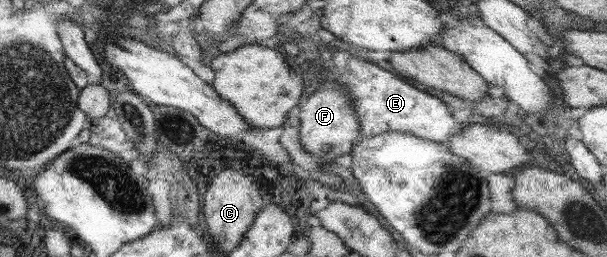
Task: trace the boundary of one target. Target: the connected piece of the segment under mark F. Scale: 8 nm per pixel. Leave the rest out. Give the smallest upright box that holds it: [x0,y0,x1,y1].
[298,82,359,162]

